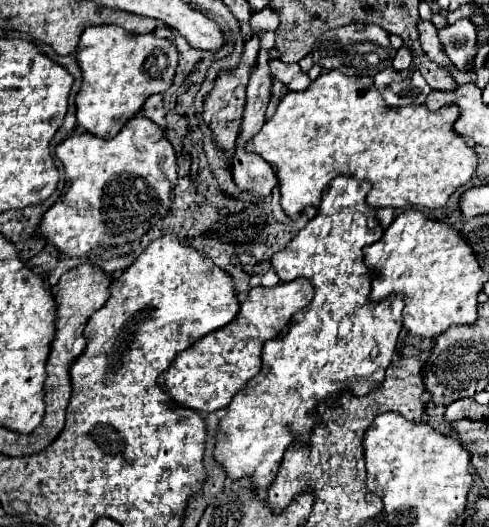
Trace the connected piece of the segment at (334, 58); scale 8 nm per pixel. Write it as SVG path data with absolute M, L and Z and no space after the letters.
M347 25L325 31L313 45L313 63L321 69L339 69L345 75L375 77L379 71L391 67L395 49L389 43L389 33L377 25Z

